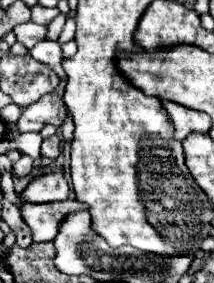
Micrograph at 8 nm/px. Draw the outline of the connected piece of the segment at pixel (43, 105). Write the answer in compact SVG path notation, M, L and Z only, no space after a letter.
M60 83L60 87L56 87L56 91L44 95L44 99L28 105L22 109L22 117L16 123L20 127L22 133L26 131L40 131L44 125L56 125L60 127L66 121L64 115L64 103L62 103L62 91L64 91L64 83Z

